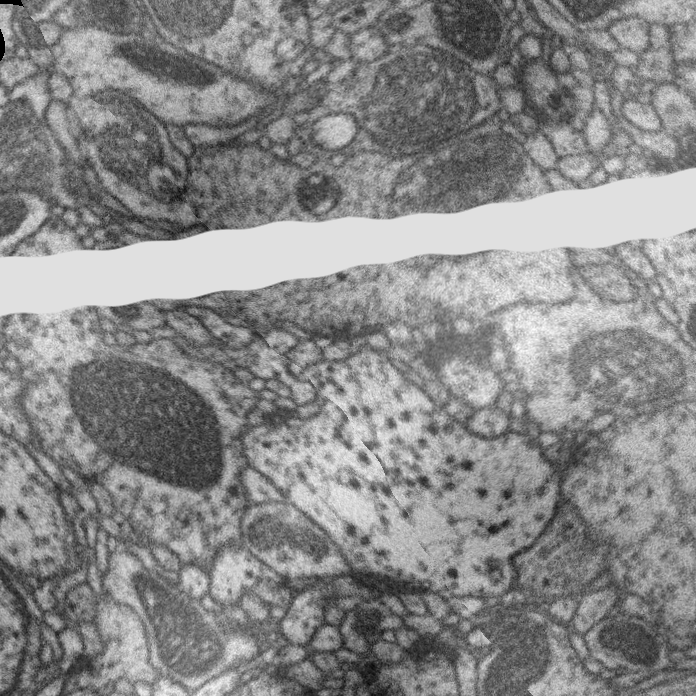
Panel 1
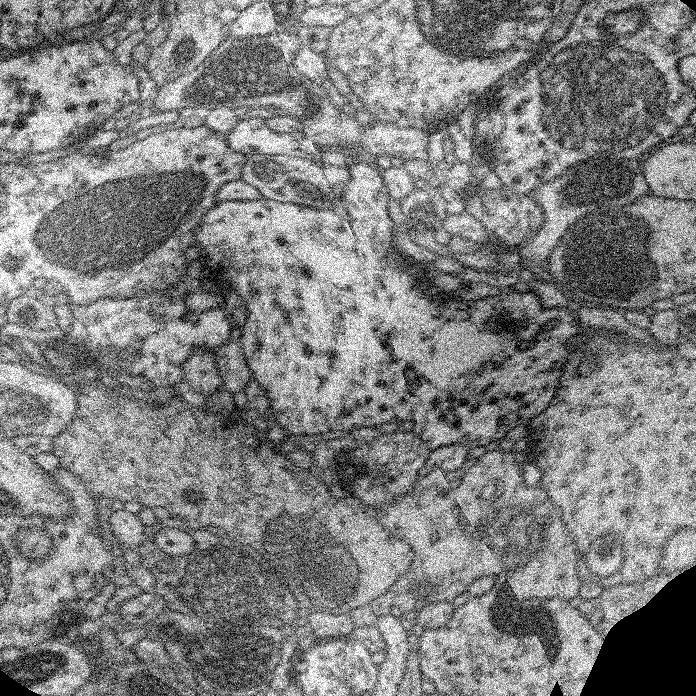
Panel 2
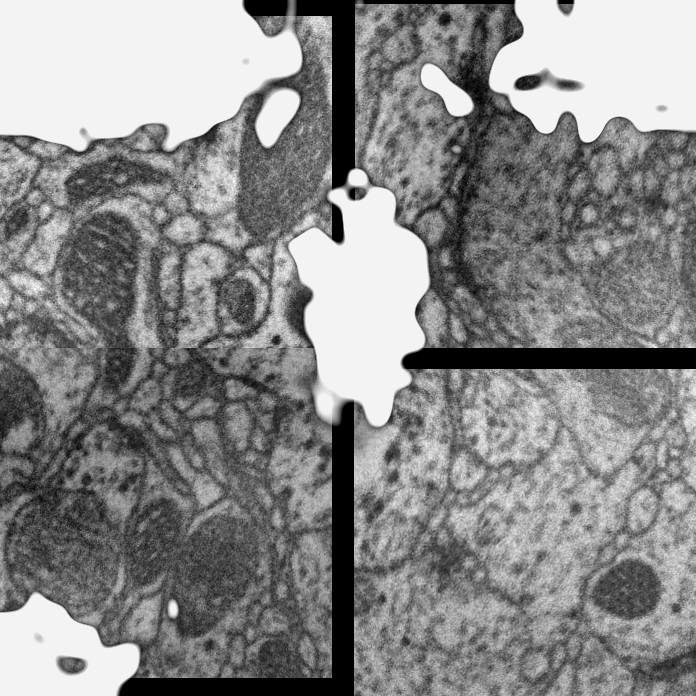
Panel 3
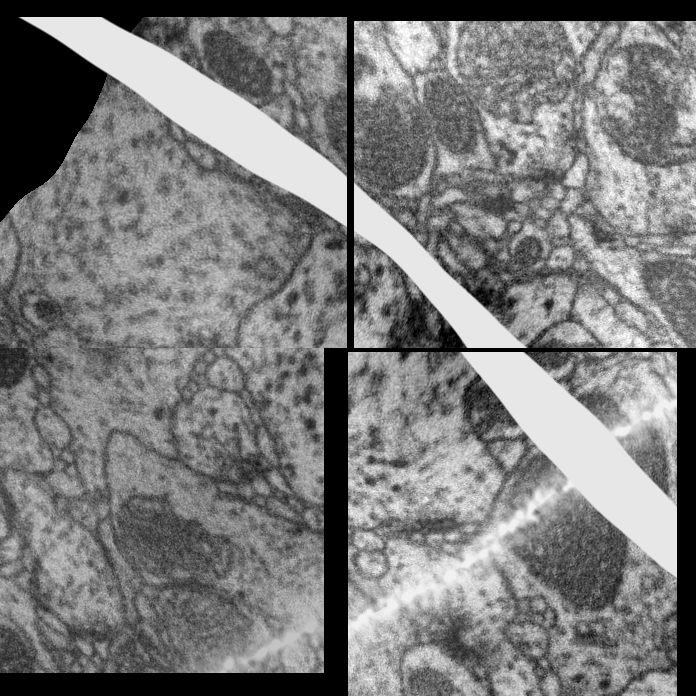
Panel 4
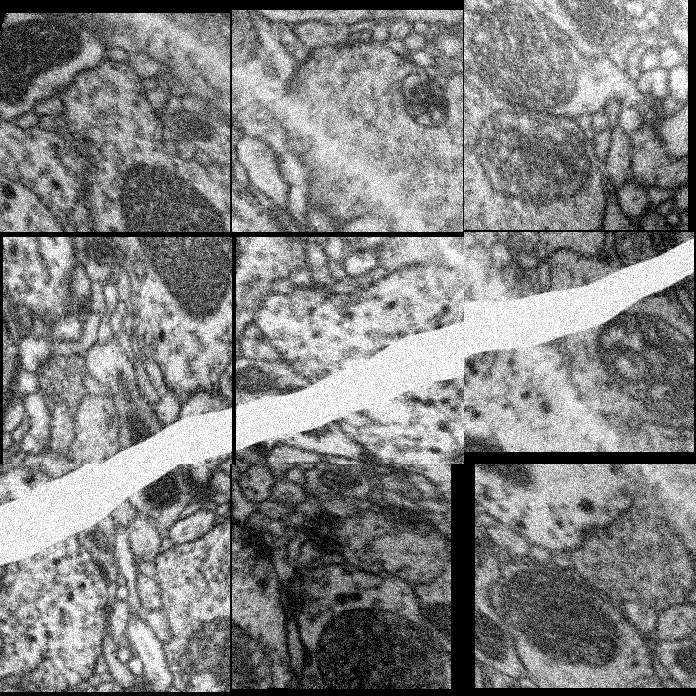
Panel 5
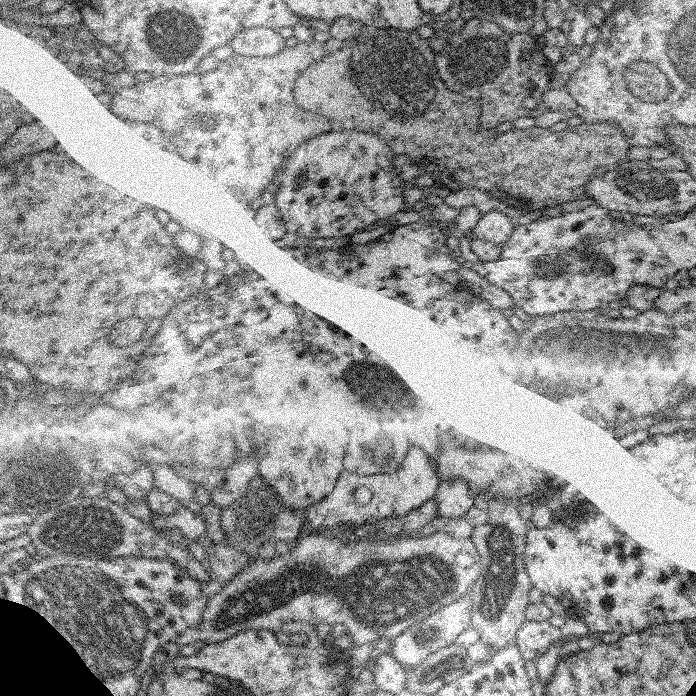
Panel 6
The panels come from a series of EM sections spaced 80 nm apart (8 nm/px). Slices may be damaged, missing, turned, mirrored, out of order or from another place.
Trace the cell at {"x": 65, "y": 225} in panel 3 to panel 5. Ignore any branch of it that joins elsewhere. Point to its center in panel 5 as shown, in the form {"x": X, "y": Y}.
{"x": 144, "y": 540}

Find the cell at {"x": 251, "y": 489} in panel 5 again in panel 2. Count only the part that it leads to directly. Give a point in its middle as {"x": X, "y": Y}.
{"x": 361, "y": 314}

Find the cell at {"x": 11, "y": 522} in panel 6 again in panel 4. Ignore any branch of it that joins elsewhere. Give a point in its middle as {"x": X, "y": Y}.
{"x": 414, "y": 41}

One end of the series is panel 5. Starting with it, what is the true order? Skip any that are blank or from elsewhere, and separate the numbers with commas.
5, 1, 2, 4, 3, 6

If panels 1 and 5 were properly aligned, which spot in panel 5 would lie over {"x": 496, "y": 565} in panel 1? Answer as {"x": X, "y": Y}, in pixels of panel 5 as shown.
{"x": 561, "y": 521}

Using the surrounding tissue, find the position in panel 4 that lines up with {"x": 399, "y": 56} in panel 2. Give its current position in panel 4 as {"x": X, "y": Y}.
{"x": 662, "y": 192}

